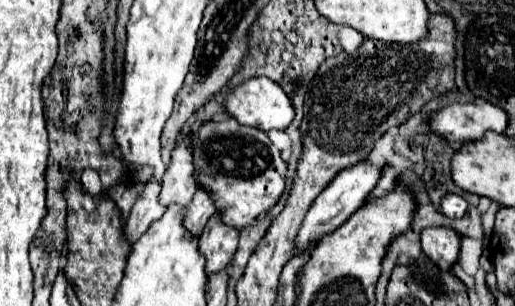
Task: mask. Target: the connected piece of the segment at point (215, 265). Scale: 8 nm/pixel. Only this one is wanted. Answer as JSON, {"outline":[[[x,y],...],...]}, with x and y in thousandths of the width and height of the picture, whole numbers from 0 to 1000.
{"outline":[[[412,703],[388,768],[384,807],[400,840],[400,899],[416,899],[427,879],[439,879],[450,859],[450,840],[462,814],[462,755],[427,722],[427,703]]]}

